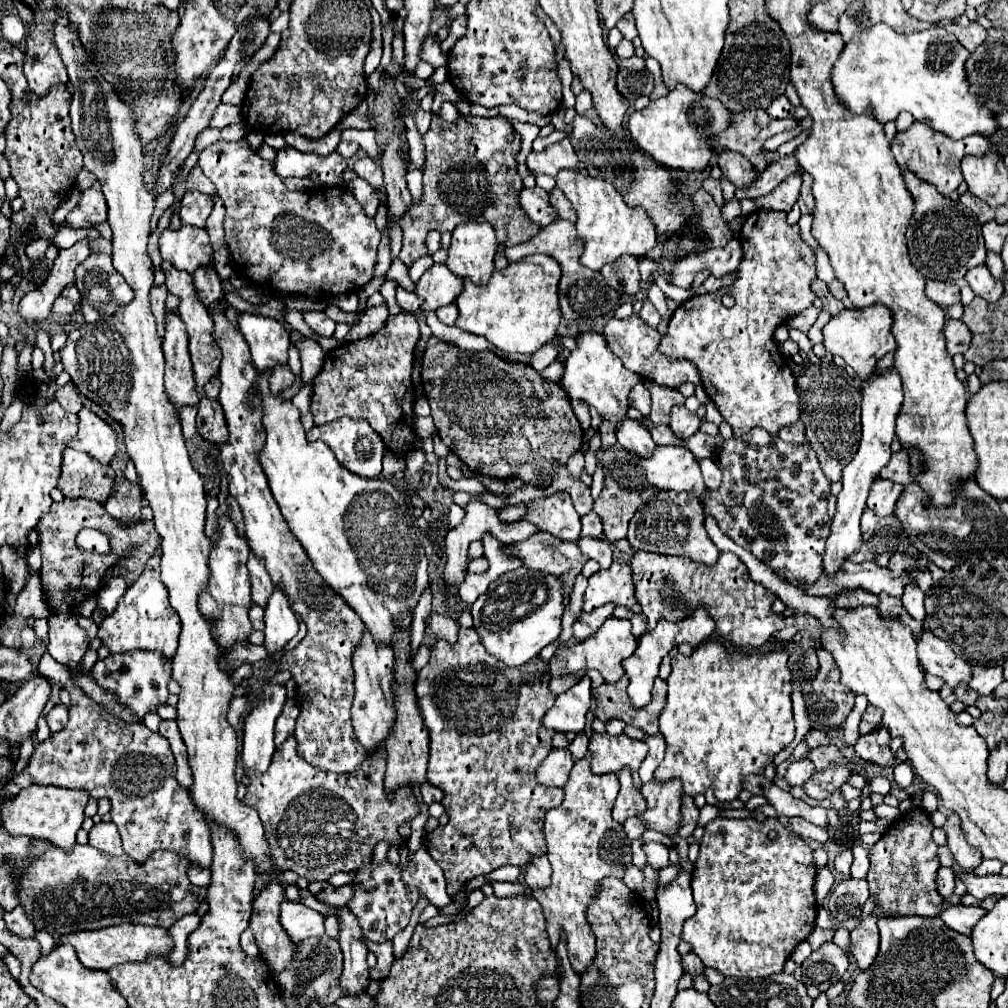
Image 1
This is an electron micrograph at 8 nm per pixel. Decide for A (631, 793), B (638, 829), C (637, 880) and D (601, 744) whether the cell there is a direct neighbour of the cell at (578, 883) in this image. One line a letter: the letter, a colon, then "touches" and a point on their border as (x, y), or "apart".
A: touches (612, 813)
B: touches (625, 833)
C: touches (625, 871)
D: touches (597, 773)

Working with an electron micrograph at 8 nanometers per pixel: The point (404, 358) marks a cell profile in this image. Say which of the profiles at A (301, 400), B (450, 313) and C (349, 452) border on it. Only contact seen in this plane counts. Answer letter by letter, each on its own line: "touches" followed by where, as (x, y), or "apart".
A: touches (311, 398)
B: apart
C: touches (356, 418)

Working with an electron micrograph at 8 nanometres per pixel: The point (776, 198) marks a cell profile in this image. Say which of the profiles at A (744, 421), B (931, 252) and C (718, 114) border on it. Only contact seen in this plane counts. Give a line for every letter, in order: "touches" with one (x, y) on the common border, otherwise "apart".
A: touches (772, 209)
B: apart
C: apart

